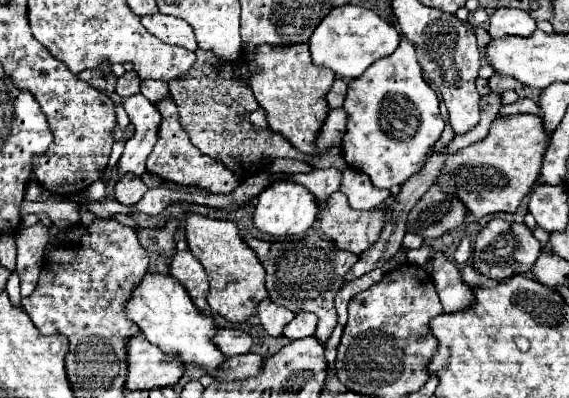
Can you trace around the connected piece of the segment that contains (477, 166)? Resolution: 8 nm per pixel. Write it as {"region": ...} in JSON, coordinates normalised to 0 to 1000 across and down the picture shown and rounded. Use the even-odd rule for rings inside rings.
{"region":[[[907,286],[893,296],[872,296],[858,342],[830,362],[805,387],[794,387],[770,462],[780,482],[798,482],[819,513],[822,533],[844,553],[854,538],[907,533],[917,497],[942,467],[953,427],[953,397],[967,362],[967,342],[956,327],[956,302],[938,286]]]}

